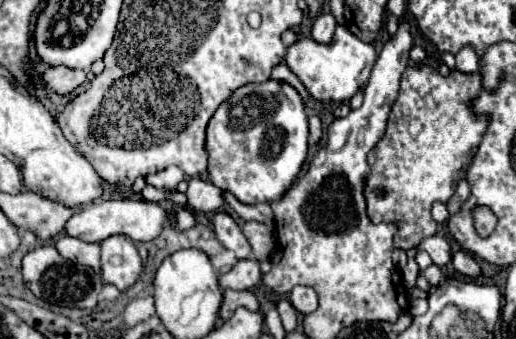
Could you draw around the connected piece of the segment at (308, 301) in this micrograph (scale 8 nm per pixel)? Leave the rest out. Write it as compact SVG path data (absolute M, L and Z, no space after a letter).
M294 286L290 292L290 302L302 314L310 314L318 308L318 296L310 286Z

